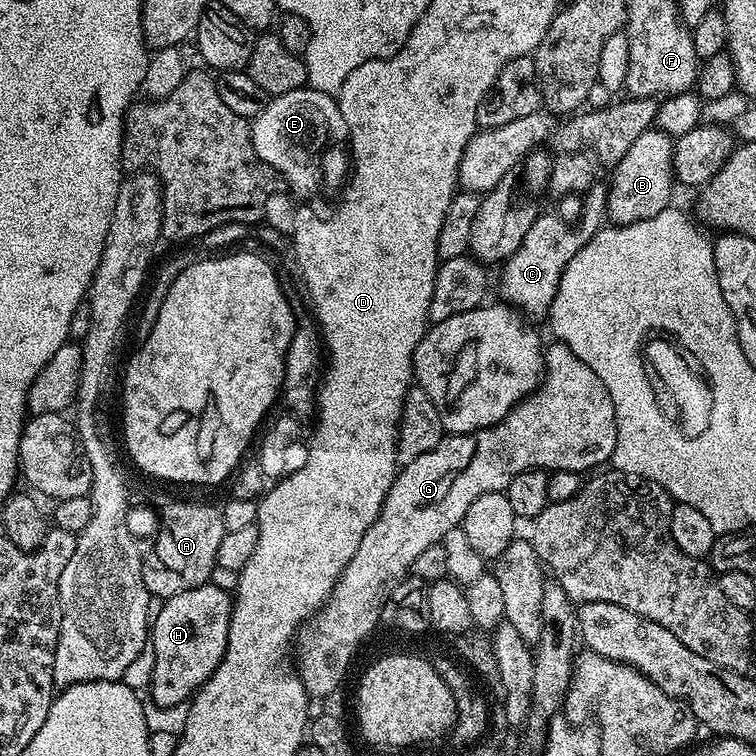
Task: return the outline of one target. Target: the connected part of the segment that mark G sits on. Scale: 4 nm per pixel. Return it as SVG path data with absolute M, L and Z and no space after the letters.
M559 342L547 345L544 354L544 375L540 386L516 404L506 418L494 426L483 428L481 432L448 434L428 453L418 454L418 458L407 461L397 471L394 482L384 499L378 518L362 534L354 558L338 578L332 596L324 607L304 621L294 637L294 652L300 655L298 675L309 697L328 696L344 680L360 643L381 623L380 615L386 598L409 575L414 566L414 558L426 550L426 546L439 544L450 530L461 527L466 510L482 494L504 492L514 478L524 471L545 469L572 471L584 474L587 468L599 469L611 461L616 445L616 415L614 402L610 402L610 390L602 386L602 378L575 356L568 347Z

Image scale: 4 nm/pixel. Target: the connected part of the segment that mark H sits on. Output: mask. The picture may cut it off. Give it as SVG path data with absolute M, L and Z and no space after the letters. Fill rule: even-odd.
M209 582L167 597L157 612L155 609L150 620L150 645L154 652L151 703L158 707L183 705L218 670L228 645L232 601L226 590L218 590Z

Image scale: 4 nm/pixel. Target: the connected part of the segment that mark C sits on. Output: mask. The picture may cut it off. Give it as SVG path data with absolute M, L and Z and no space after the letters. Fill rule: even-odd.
M597 182L588 192L583 193L584 213L576 224L562 222L562 218L555 214L541 214L534 226L530 226L526 238L522 238L522 246L518 246L516 253L503 261L504 273L500 276L503 303L522 310L528 318L540 316L543 312L545 315L551 309L566 266L574 258L574 254L578 254L578 250L582 250L582 246L605 227L610 195L609 185L605 184Z

